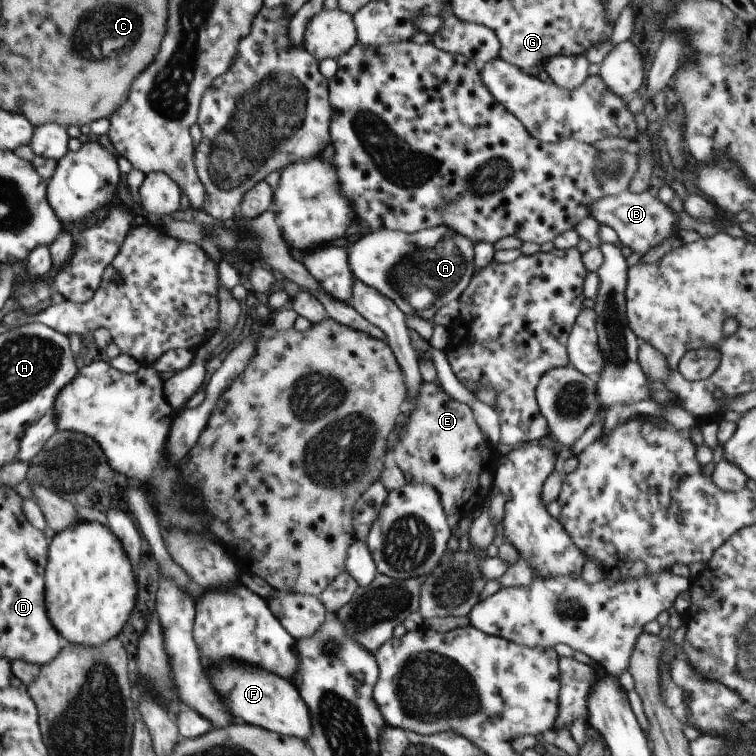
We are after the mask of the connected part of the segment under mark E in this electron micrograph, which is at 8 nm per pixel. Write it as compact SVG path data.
M423 381L410 416L391 455L408 484L428 484L438 496L451 522L487 506L494 484L496 460L472 409L450 397L441 386Z

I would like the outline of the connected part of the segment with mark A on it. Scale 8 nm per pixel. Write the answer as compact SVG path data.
M446 226L410 234L381 228L378 232L362 233L355 243L345 243L348 264L355 278L390 298L406 316L417 314L410 306L408 296L424 288L432 290L434 298L442 296L442 306L459 300L472 280L474 245L470 238Z

